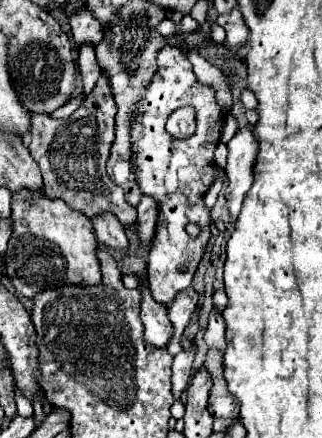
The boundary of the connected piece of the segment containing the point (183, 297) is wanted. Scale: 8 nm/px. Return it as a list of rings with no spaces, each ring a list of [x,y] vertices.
[[[192,288],[182,290],[174,298],[174,304],[168,304],[168,316],[170,316],[170,322],[174,324],[174,334],[167,346],[167,350],[173,357],[182,351],[180,346],[182,332],[186,330],[186,326],[190,322],[190,316],[196,310],[196,304],[198,304],[198,294]]]

